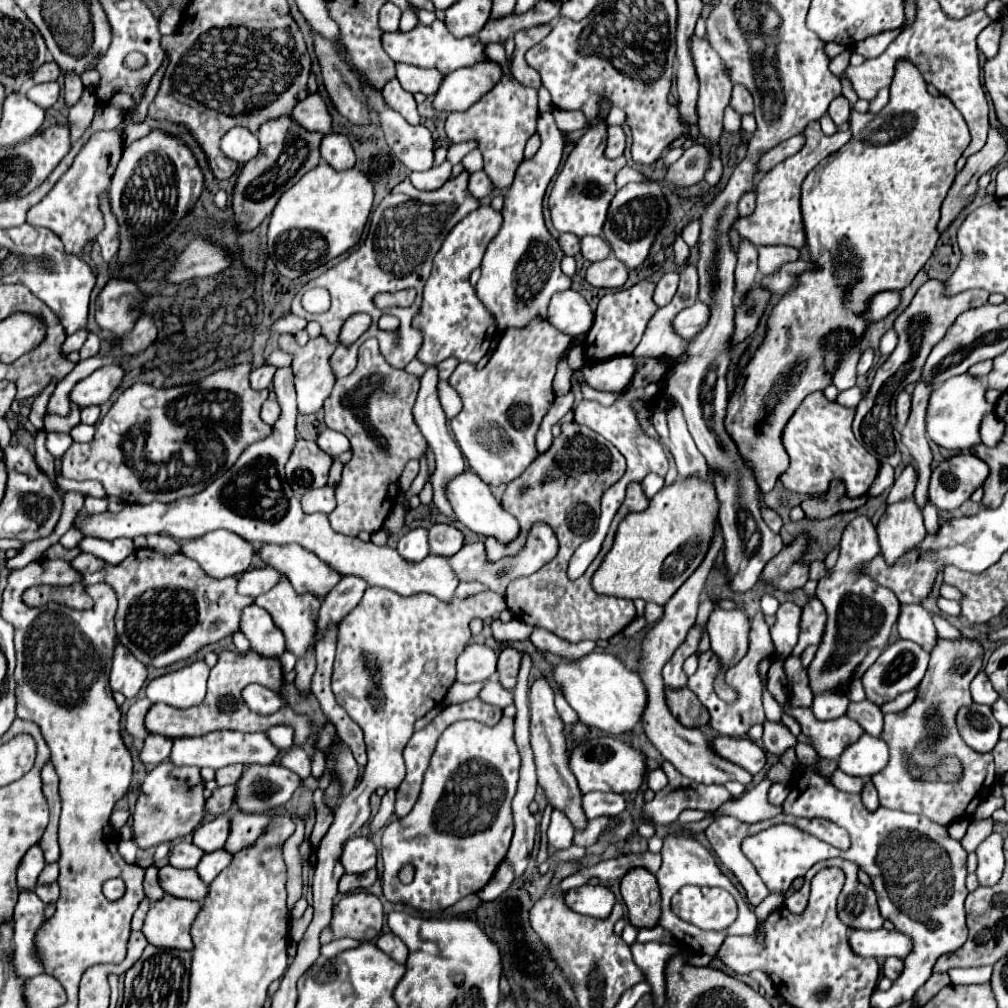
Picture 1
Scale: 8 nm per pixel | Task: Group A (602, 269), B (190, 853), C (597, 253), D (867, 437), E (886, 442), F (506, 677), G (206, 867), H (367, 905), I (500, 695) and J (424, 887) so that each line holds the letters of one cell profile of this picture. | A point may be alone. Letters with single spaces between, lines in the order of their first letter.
A
B
C
D E
F
G
H
I
J

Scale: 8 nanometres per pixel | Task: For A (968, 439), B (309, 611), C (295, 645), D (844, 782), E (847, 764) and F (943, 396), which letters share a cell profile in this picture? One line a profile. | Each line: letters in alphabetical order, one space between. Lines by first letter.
A F
B C
D
E

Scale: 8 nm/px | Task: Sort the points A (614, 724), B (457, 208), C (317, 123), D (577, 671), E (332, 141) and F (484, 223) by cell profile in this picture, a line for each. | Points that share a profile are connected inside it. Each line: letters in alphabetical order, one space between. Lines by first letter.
A D
B
C
E
F

